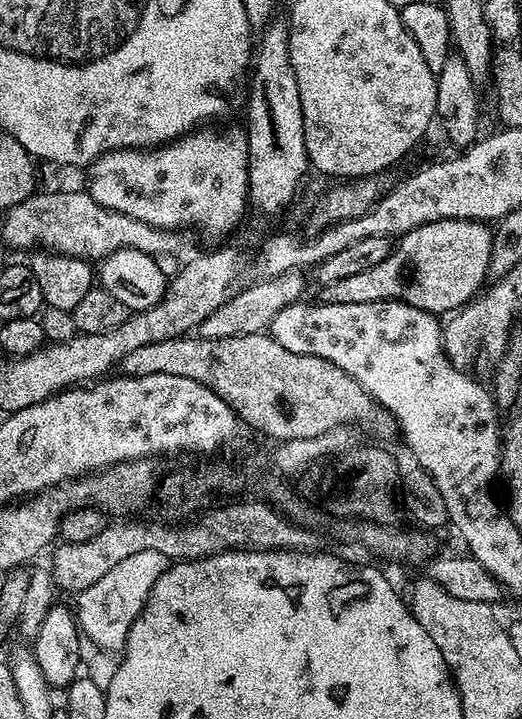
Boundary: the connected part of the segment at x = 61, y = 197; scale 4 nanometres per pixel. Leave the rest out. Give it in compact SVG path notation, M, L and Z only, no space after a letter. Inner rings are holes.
M86 190L80 192L43 192L37 191L26 202L8 209L4 220L4 240L12 248L28 248L27 250L44 249L59 252L61 256L76 256L79 260L98 262L105 256L114 254L119 248L137 248L148 256L163 257L163 252L172 252L176 248L175 231L167 228L155 228L146 222L138 222L138 218L130 218L126 214L118 214L114 210L106 210L106 206L98 206L94 198Z

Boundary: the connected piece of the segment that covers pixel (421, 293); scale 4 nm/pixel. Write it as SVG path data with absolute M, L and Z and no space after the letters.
M439 220L423 224L410 230L405 236L399 237L390 255L385 261L378 262L378 266L370 266L370 270L362 270L362 274L353 274L350 278L340 278L338 282L323 285L319 289L320 296L328 303L328 306L401 300L423 312L455 313L481 295L485 287L484 280L489 279L488 267L492 253L492 237L493 233L489 225L479 220Z

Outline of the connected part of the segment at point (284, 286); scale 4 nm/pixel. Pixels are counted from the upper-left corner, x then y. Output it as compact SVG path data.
M301 269L286 270L286 274L278 274L267 278L260 278L257 284L252 284L249 288L241 287L235 294L229 296L228 301L210 318L199 324L198 336L202 340L213 340L214 338L234 338L235 336L245 336L246 334L267 333L272 327L274 318L286 310L286 306L301 303L300 295L304 292L308 280Z

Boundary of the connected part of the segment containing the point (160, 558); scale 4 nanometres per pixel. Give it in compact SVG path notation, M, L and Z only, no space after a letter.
M142 550L142 554L133 554L118 562L114 570L98 578L94 586L86 586L86 590L75 597L74 616L80 632L105 652L119 653L130 634L130 626L134 626L134 618L140 616L154 582L158 582L169 567L166 554L158 554L158 550Z

